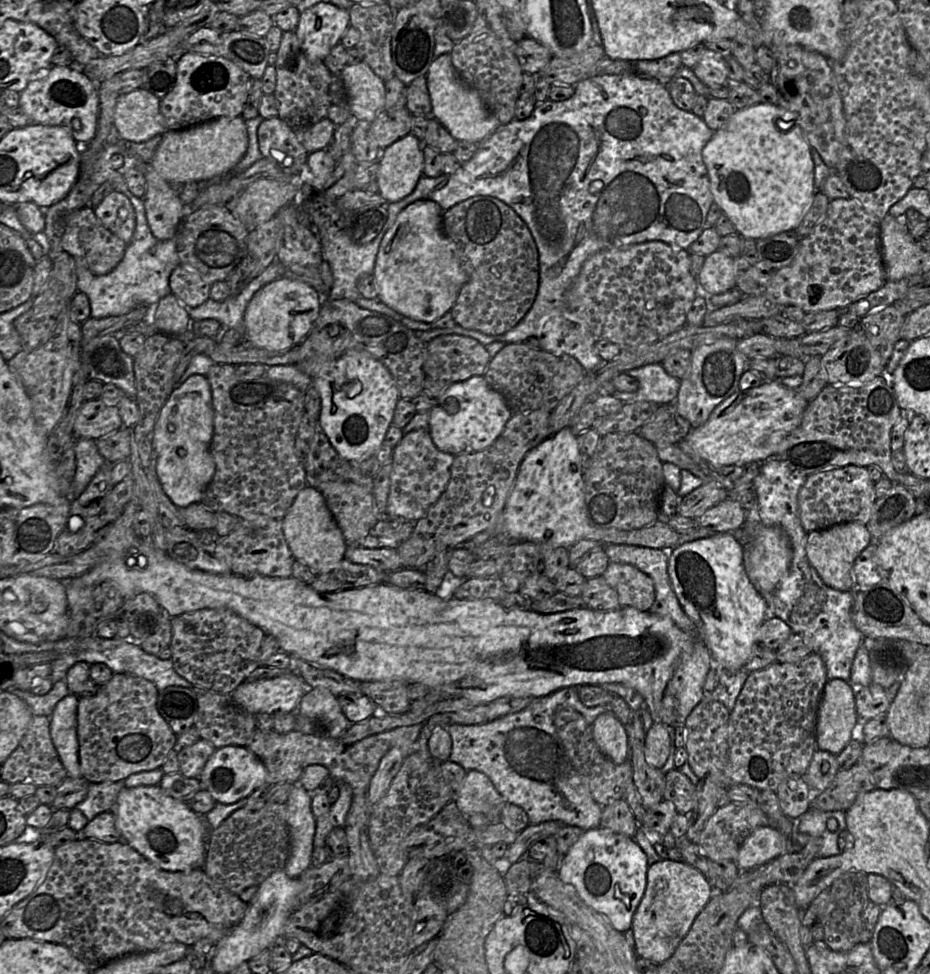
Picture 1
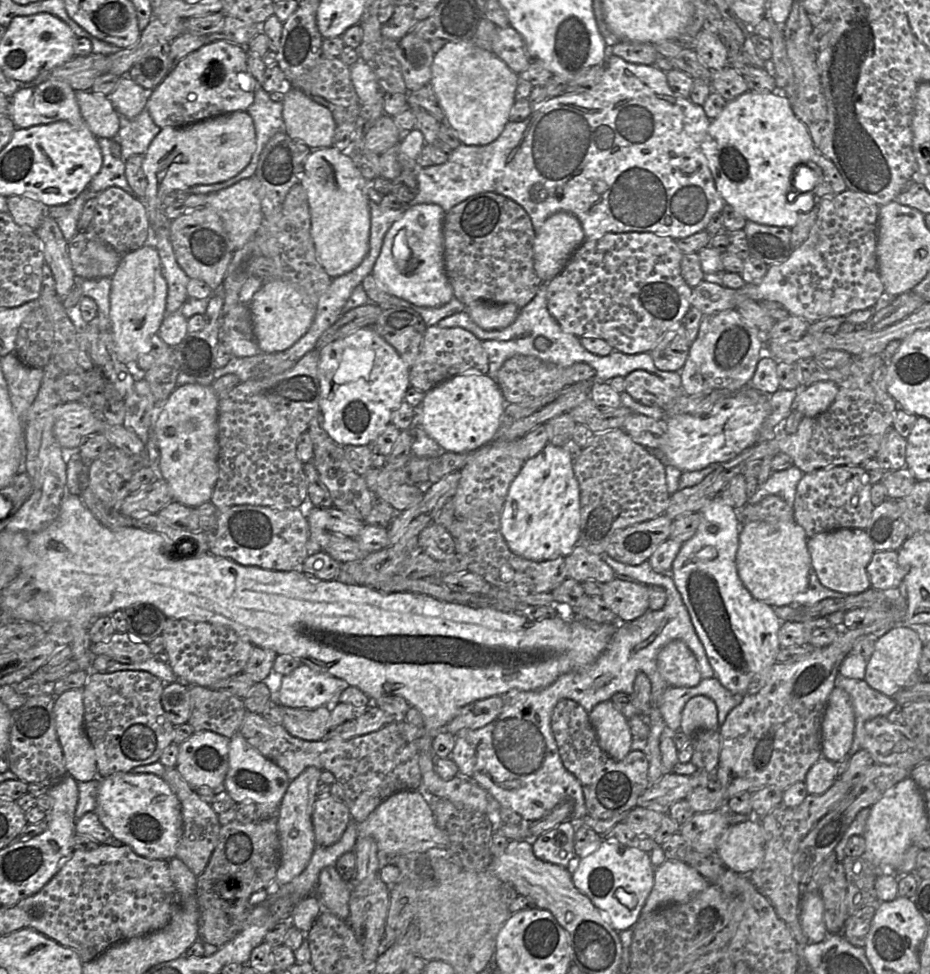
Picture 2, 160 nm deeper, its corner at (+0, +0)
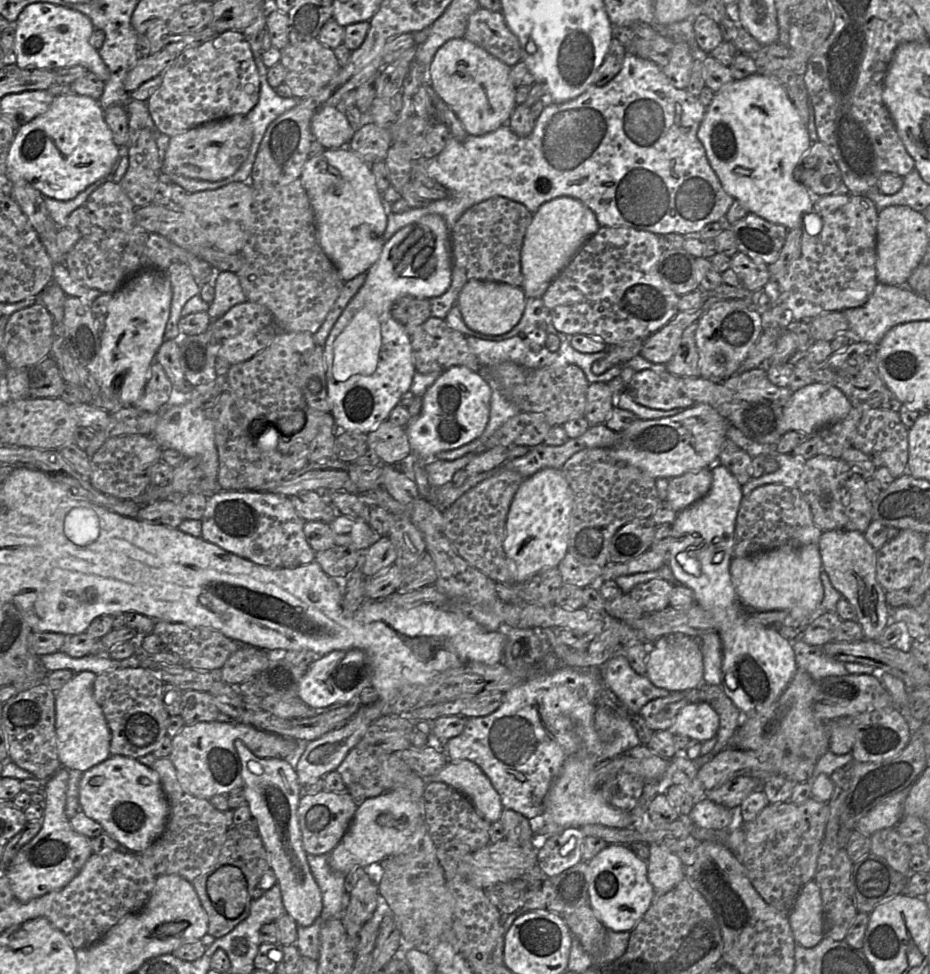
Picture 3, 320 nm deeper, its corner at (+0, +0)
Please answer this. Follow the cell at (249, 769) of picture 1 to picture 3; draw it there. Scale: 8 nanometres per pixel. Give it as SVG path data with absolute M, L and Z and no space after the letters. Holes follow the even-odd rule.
M240 740L235 749L241 761L241 776L246 803L257 821L258 835L266 850L270 868L279 884L283 905L297 925L310 926L323 909L322 894L307 862L298 823L298 806L302 797L294 763L284 759L259 758Z

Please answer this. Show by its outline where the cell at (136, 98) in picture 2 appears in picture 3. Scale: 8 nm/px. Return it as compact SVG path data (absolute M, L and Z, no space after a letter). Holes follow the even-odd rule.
M47 2L30 4L16 20L14 63L21 69L48 70L80 65L106 82L110 71L98 50L89 44L89 38L94 31L90 18L81 12Z

